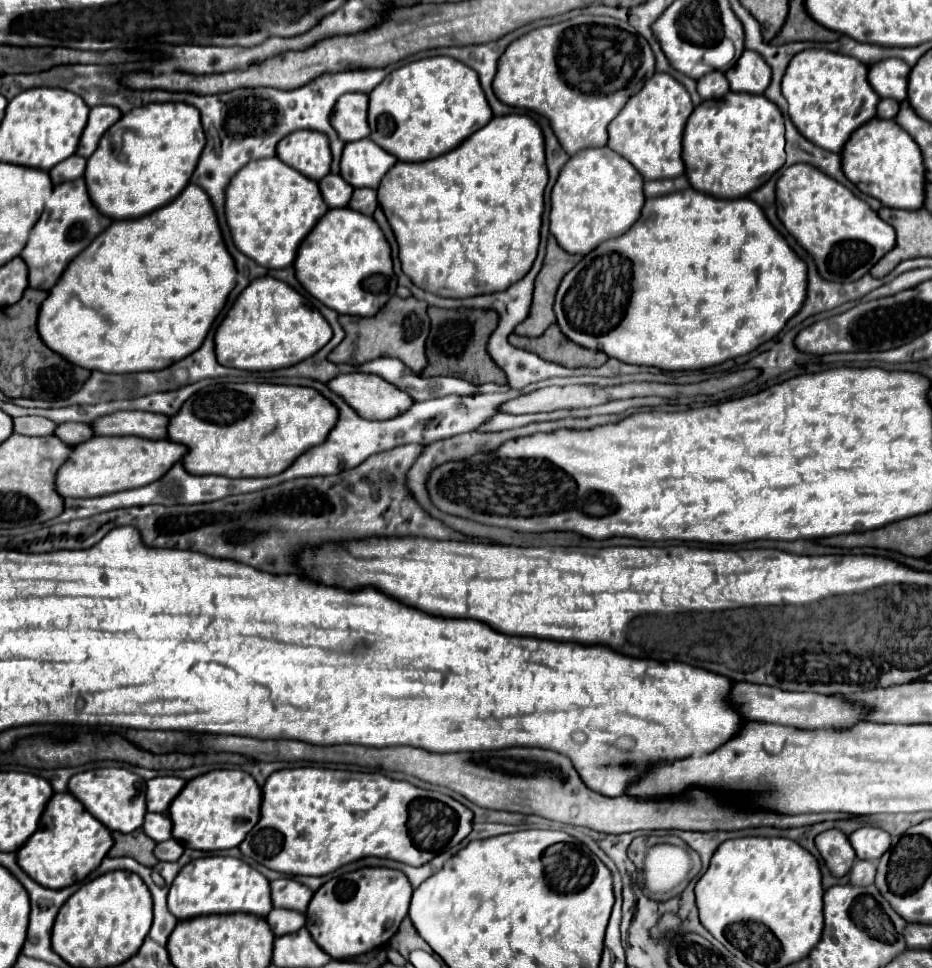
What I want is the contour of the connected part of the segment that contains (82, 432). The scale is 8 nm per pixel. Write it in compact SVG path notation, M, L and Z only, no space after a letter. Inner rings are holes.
M65 422L65 424L59 424L59 428L55 430L55 436L59 436L63 442L71 444L71 446L77 446L89 438L95 436L91 424L81 424L81 422Z

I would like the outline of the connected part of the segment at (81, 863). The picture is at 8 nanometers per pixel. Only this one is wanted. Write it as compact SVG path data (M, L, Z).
M63 792L51 796L41 814L39 828L17 850L17 860L21 868L29 876L33 876L33 880L37 880L41 886L59 890L75 882L81 882L91 870L95 870L101 864L111 846L111 832L97 818L93 818L75 796Z

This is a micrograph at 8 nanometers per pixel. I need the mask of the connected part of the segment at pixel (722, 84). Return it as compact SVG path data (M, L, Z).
M709 72L697 80L697 92L703 100L719 100L729 92L729 82L723 72Z

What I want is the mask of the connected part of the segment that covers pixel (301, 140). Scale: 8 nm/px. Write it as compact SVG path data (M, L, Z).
M297 130L277 144L277 158L317 182L321 180L321 176L317 174L329 174L329 140L325 134L315 130Z

